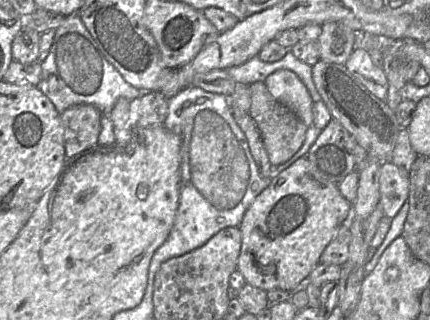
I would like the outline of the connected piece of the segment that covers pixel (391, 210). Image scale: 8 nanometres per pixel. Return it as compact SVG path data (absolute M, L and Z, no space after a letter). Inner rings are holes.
M391 162L382 163L379 169L379 203L383 216L394 218L408 199L409 173L401 171Z

